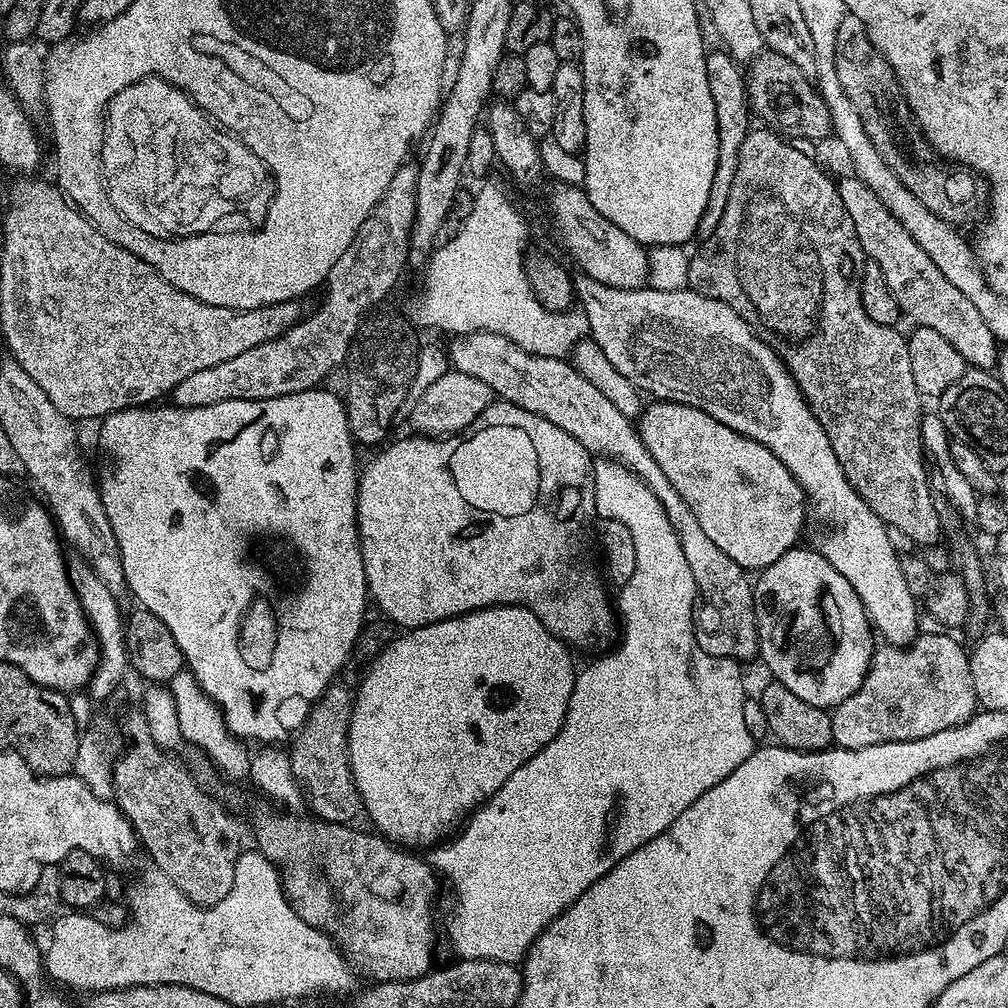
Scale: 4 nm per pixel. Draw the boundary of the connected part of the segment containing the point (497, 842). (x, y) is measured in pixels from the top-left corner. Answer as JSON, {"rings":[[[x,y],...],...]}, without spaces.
{"rings":[[[619,462],[593,463],[592,477],[597,513],[614,514],[615,519],[620,520],[622,526],[627,526],[630,535],[634,537],[634,574],[619,589],[618,616],[622,621],[624,641],[613,652],[598,657],[593,664],[588,664],[585,668],[581,667],[577,671],[566,718],[555,738],[545,748],[538,750],[538,754],[534,754],[530,762],[518,766],[518,770],[514,770],[514,774],[510,774],[510,778],[502,782],[502,786],[492,795],[491,800],[484,801],[463,821],[462,827],[451,839],[437,843],[431,849],[433,852],[432,856],[430,855],[430,863],[433,869],[443,879],[445,876],[452,883],[452,909],[448,912],[448,940],[452,943],[453,950],[457,952],[455,955],[462,960],[497,960],[507,964],[523,961],[528,954],[528,947],[535,942],[540,931],[551,920],[558,918],[558,914],[566,911],[579,896],[586,894],[586,890],[590,890],[590,886],[594,886],[598,878],[602,878],[618,862],[622,862],[626,854],[638,850],[638,846],[650,842],[656,836],[661,836],[676,821],[678,814],[682,814],[682,810],[698,802],[698,798],[702,798],[702,794],[706,794],[710,786],[718,786],[722,778],[738,770],[738,766],[742,766],[742,762],[746,762],[746,758],[750,758],[750,754],[758,747],[750,730],[746,730],[746,722],[742,715],[746,693],[744,693],[744,676],[740,673],[741,665],[727,656],[706,654],[706,650],[702,650],[702,646],[698,646],[696,641],[694,609],[698,604],[698,593],[694,574],[690,572],[690,562],[686,562],[686,554],[682,552],[678,534],[662,502],[658,502],[658,498],[649,490],[646,482],[642,482],[629,468],[622,466]]]}

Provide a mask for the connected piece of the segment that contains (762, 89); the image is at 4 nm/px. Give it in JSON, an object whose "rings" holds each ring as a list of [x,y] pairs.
{"rings":[[[771,50],[760,51],[753,60],[747,61],[746,83],[748,107],[764,119],[761,121],[767,127],[797,141],[824,140],[833,135],[830,110],[820,96],[820,89],[790,58],[782,58],[782,54]]]}

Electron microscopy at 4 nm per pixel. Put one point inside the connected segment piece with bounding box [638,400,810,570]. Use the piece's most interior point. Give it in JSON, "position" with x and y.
{"position":[748,504]}

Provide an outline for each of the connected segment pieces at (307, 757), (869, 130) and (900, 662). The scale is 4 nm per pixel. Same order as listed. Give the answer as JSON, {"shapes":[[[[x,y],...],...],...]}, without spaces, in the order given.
{"shapes":[[[[333,683],[320,696],[319,700],[313,703],[311,711],[304,720],[303,726],[291,739],[288,753],[291,758],[291,773],[295,776],[296,787],[301,796],[304,806],[315,819],[326,821],[328,824],[351,823],[357,814],[361,813],[362,805],[358,794],[356,783],[353,780],[352,767],[349,766],[348,754],[348,732],[349,720],[352,717],[353,695],[341,683]]],[[[846,14],[838,25],[836,69],[838,82],[842,82],[846,98],[854,102],[854,110],[858,110],[862,126],[866,126],[866,134],[870,134],[874,150],[878,150],[878,154],[882,154],[882,162],[898,174],[898,182],[902,182],[902,186],[906,186],[906,190],[910,190],[910,194],[914,194],[926,210],[934,210],[934,214],[938,214],[938,218],[947,224],[961,226],[971,220],[979,221],[990,195],[989,185],[982,182],[971,168],[949,163],[932,149],[932,143],[925,138],[924,131],[912,117],[894,70],[870,42],[862,18]]],[[[922,632],[906,646],[879,645],[862,686],[831,713],[833,743],[861,749],[888,741],[914,741],[964,725],[979,707],[968,657],[963,644],[945,634]]]]}

